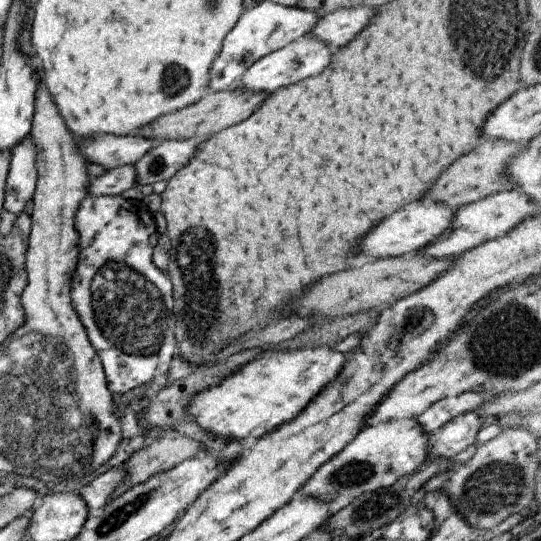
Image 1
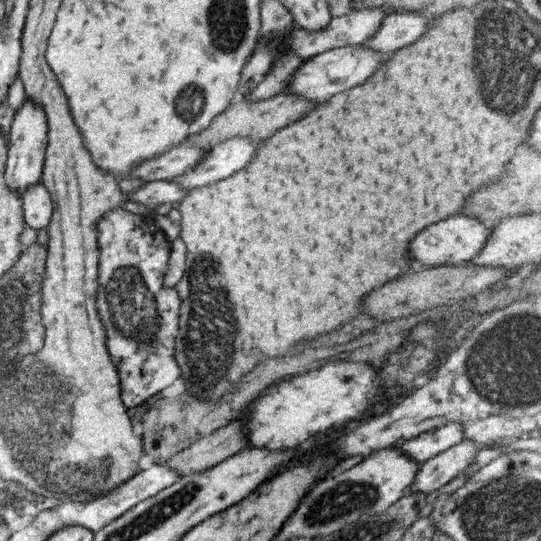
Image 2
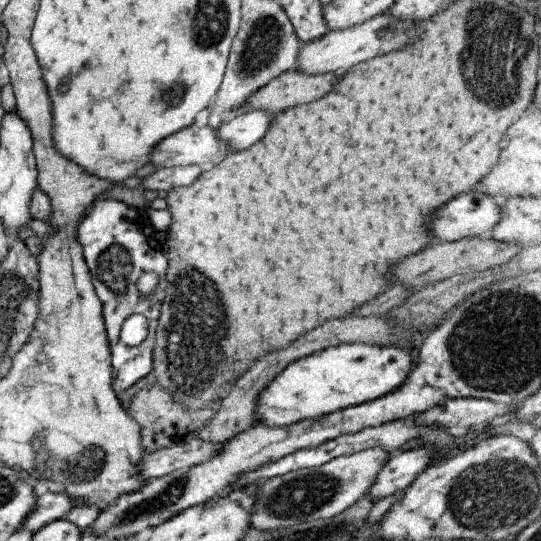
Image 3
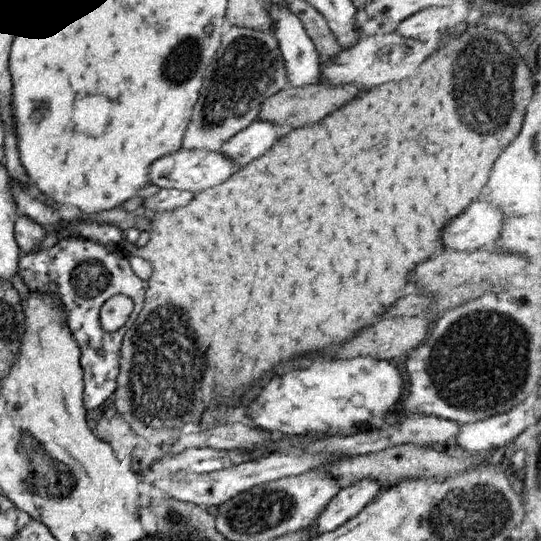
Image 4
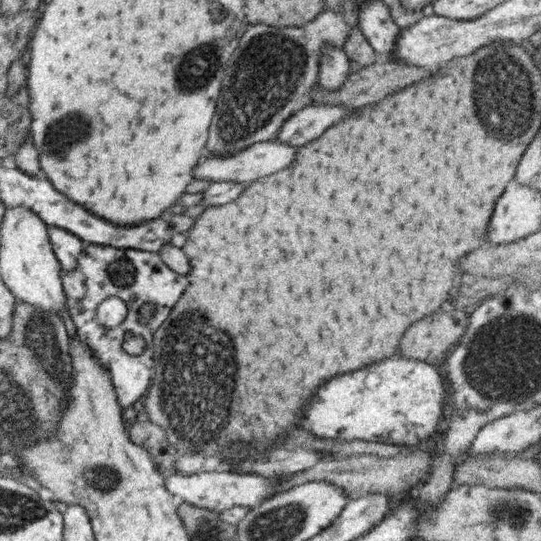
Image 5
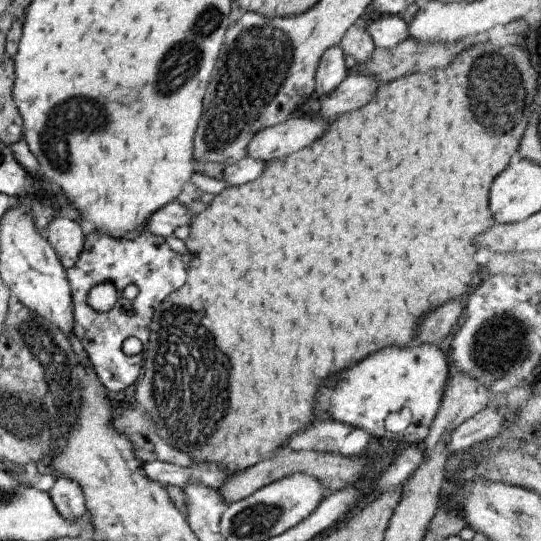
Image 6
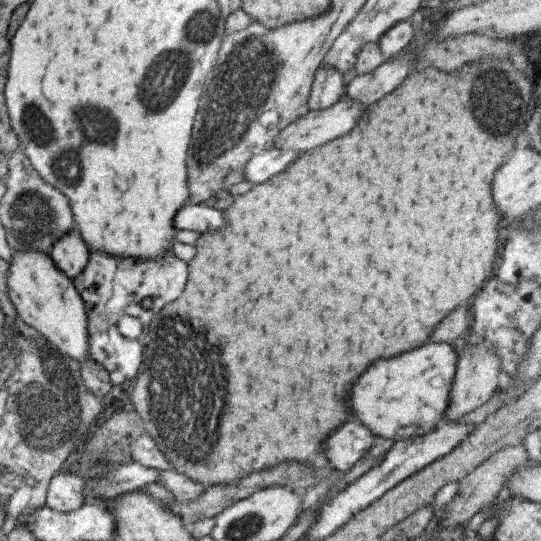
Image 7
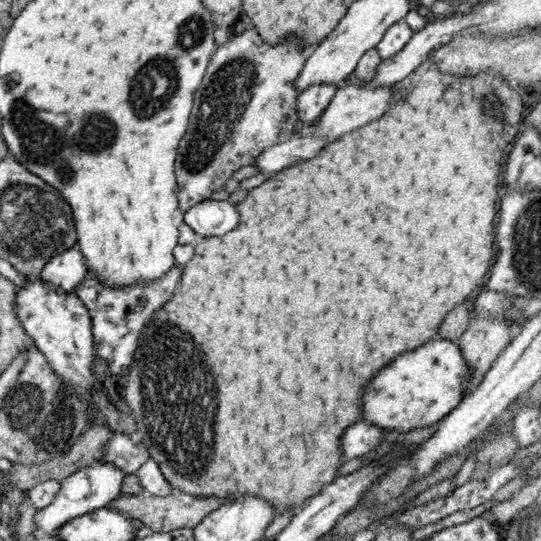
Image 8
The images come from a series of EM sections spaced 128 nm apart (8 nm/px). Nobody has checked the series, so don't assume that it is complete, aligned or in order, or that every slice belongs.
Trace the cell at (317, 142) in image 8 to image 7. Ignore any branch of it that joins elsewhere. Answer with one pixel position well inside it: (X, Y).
(264, 166)

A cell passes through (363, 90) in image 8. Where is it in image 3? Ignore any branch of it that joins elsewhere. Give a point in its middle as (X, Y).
(199, 145)

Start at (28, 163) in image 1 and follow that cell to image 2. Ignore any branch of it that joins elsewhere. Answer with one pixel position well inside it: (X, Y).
(37, 205)

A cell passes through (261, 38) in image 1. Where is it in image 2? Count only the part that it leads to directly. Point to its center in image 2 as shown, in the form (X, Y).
(356, 29)

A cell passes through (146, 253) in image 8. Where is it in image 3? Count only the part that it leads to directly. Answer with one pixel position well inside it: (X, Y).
(134, 34)

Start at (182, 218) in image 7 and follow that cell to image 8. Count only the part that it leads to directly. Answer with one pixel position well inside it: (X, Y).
(212, 218)

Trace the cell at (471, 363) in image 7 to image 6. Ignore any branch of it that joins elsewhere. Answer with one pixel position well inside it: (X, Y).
(465, 397)

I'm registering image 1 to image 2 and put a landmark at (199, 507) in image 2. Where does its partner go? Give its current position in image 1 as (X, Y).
(189, 492)

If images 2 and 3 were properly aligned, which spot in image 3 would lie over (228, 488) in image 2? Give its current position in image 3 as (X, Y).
(217, 472)

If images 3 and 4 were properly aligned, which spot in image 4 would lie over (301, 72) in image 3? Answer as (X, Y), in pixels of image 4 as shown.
(281, 97)

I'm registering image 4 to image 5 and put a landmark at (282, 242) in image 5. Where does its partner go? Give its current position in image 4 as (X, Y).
(251, 250)

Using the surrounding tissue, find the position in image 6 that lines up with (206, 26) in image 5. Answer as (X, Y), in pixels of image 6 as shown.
(200, 10)

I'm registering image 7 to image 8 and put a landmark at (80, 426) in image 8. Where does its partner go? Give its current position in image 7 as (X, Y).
(86, 429)

